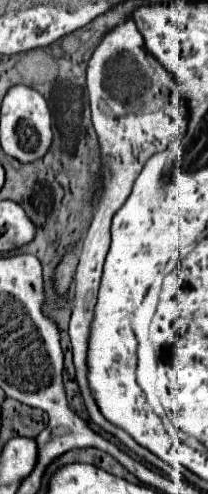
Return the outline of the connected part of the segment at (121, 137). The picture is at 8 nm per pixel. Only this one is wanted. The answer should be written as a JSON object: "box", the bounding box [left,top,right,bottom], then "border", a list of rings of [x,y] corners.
{"box":[69,19,189,473],"border":[[[123,19],[123,23],[109,29],[99,45],[95,47],[89,63],[87,63],[87,91],[91,101],[91,113],[93,113],[93,127],[99,137],[99,145],[103,149],[103,157],[111,169],[105,191],[101,195],[95,219],[91,221],[91,227],[85,237],[81,261],[75,273],[75,307],[71,313],[69,323],[69,337],[73,345],[73,365],[77,373],[77,383],[81,397],[85,401],[87,413],[101,429],[115,435],[123,445],[127,445],[131,451],[135,451],[143,459],[159,471],[167,473],[167,463],[151,455],[141,445],[133,443],[133,439],[119,431],[115,425],[111,425],[97,409],[95,401],[89,395],[87,389],[87,371],[85,371],[85,355],[87,355],[87,339],[89,339],[89,325],[93,319],[93,307],[97,301],[97,285],[103,269],[103,259],[109,249],[109,227],[111,217],[117,213],[117,209],[125,203],[129,197],[133,183],[137,175],[141,173],[147,159],[163,149],[167,149],[171,139],[183,137],[189,123],[189,109],[179,99],[179,87],[175,77],[159,63],[159,59],[145,47],[141,33],[135,27],[133,19]]]}

